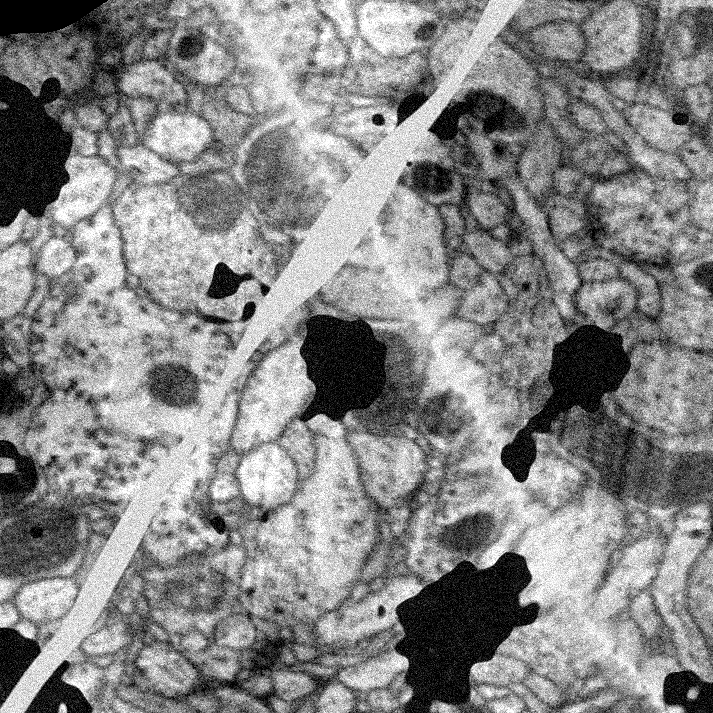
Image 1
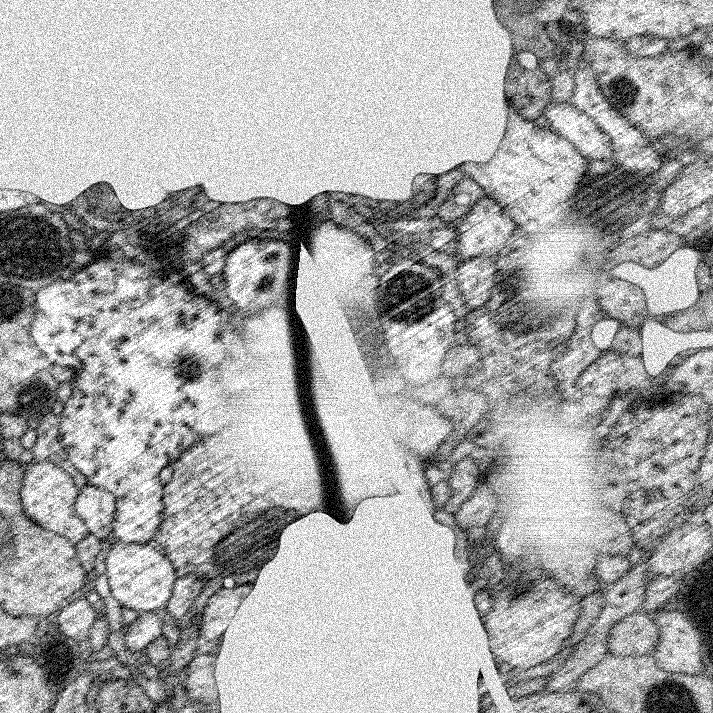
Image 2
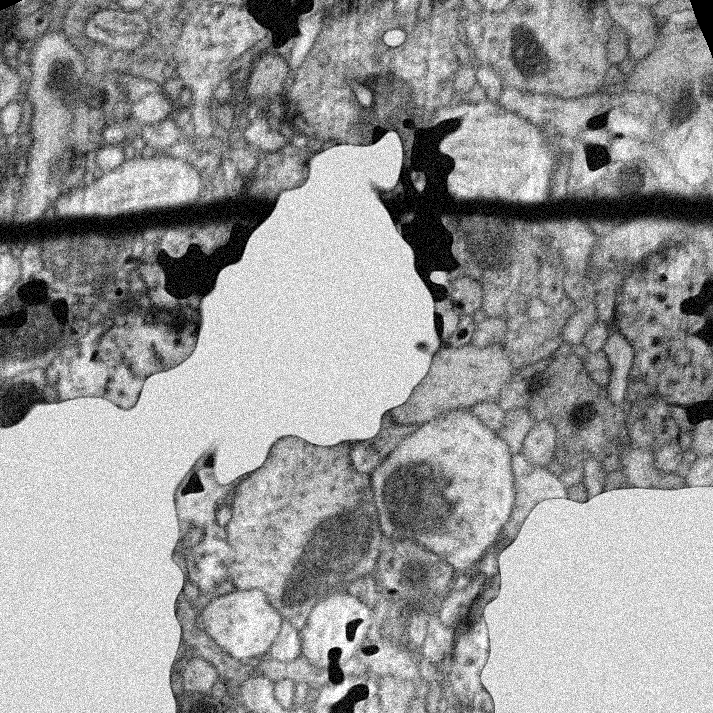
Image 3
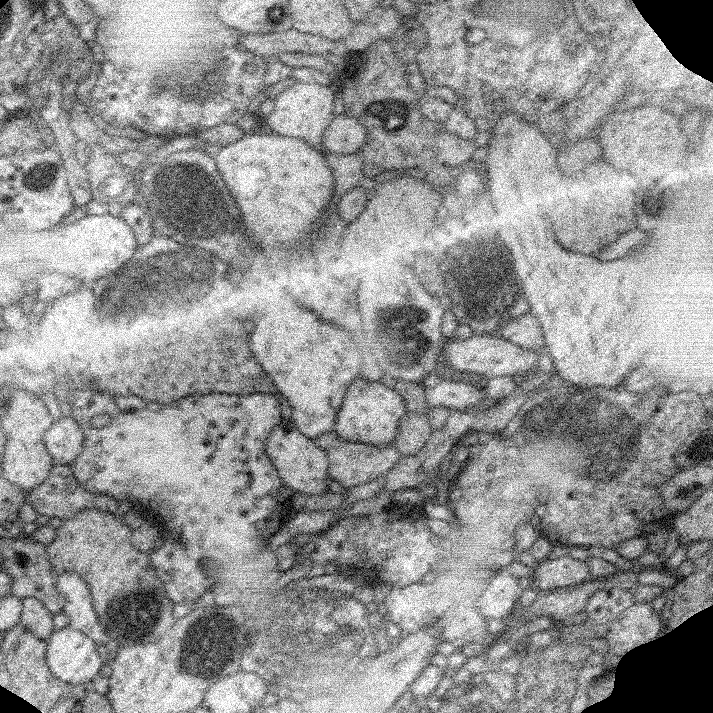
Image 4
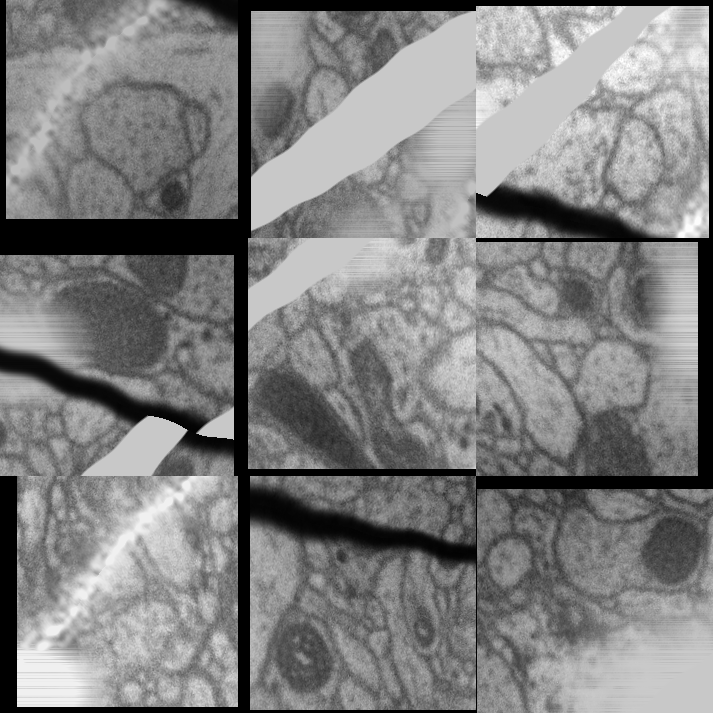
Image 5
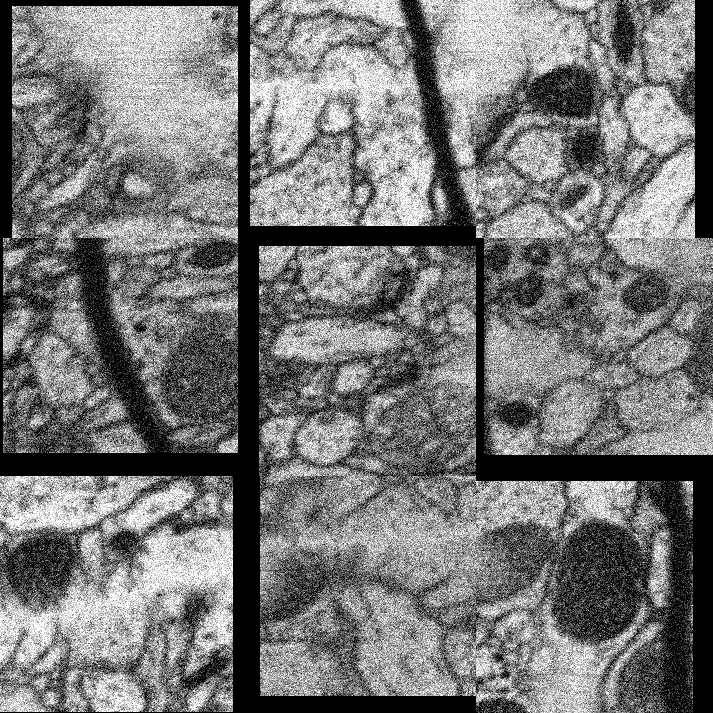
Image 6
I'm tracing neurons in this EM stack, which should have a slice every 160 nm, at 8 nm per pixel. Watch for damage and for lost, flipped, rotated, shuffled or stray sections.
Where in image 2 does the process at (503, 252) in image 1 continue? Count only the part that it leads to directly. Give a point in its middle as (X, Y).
(464, 482)

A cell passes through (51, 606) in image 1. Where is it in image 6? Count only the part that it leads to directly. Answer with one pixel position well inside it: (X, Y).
(330, 435)

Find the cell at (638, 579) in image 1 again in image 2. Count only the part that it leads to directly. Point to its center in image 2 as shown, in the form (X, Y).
(568, 121)

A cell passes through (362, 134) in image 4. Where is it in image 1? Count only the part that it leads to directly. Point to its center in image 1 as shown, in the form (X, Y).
(488, 210)

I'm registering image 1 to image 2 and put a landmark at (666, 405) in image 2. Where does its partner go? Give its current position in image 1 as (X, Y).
(660, 252)

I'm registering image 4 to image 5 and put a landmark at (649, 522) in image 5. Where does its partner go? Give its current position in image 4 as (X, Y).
(98, 592)

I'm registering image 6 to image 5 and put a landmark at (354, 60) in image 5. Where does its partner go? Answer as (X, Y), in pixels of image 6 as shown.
(270, 414)

